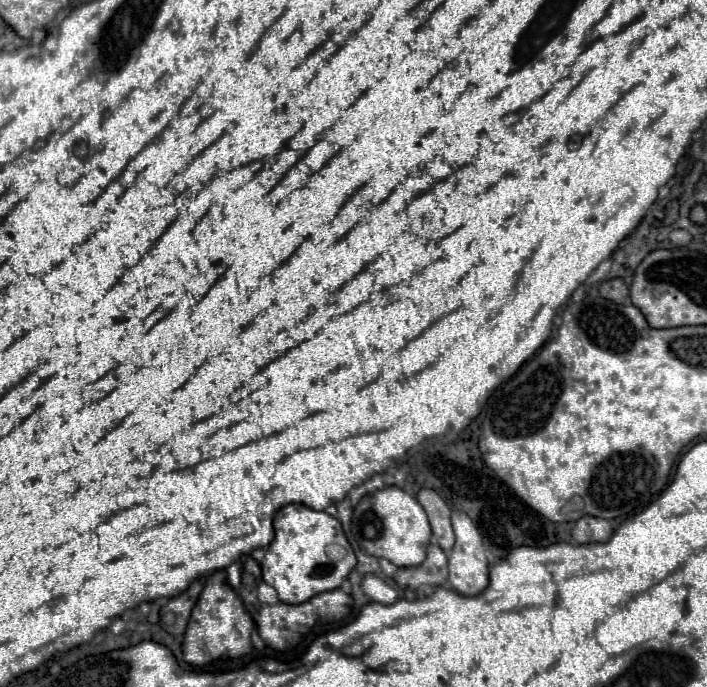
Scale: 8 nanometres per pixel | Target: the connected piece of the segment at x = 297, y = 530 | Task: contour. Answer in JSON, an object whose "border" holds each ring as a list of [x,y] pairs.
{"border":[[[288,504],[276,512],[274,530],[276,536],[260,566],[264,582],[278,592],[280,602],[300,604],[316,594],[340,588],[358,562],[342,524],[326,512],[316,512],[304,504]]]}

